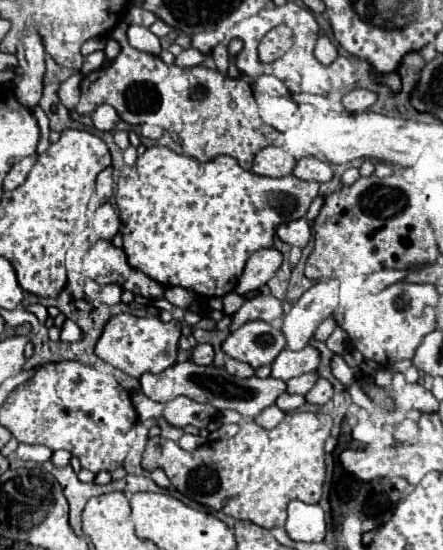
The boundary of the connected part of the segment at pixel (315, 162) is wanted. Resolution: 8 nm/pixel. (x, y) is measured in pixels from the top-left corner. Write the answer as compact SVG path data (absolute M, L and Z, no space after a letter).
M302 158L302 160L298 160L292 174L296 178L300 178L300 180L314 180L314 182L328 182L334 176L332 166L328 162L318 160L318 158Z

